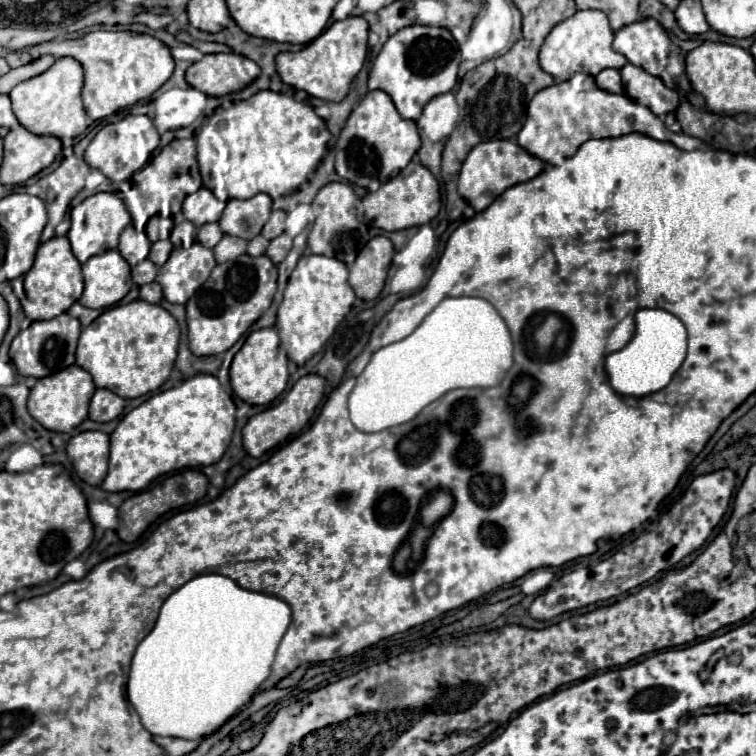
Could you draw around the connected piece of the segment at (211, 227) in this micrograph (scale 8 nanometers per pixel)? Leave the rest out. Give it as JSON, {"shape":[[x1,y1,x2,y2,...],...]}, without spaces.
{"shape":[[203,224,203,226,197,230,197,240,199,240,205,248,215,248,221,238,223,238,223,232,221,232,219,224]]}

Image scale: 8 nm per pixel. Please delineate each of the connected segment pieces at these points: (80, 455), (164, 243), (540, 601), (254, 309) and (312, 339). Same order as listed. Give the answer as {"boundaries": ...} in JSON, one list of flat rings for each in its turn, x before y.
{"boundaries":[[[79,432,67,442,67,456,83,482,99,486,107,474,109,436,105,432]],[[159,240,159,242,155,242,153,246,151,246,151,252,149,252,149,260,153,260,157,266,161,266,161,264,165,264,165,260,169,258,169,254,171,254,171,242,169,240]],[[727,468,697,476,687,488,687,492,671,506,671,510,661,516,661,520,653,526,653,530,645,532,635,542,627,544,617,554,599,562,597,566,579,568,557,578,549,586,549,590,545,590,533,600,533,604,529,606,529,614,535,620,549,620,563,612,583,608,587,604,609,600,613,596,629,592,631,588,651,580,661,570,675,566,683,556,691,554,693,550,705,544,711,530,719,524,719,520,727,512,733,488,735,488,735,474]],[[239,256,217,264,209,280,187,300,189,348,195,356,211,356,229,350,249,326,271,306,277,290,277,266,267,256]],[[307,254,301,256,297,268,289,276,289,284,283,294,283,302,277,312,275,330,279,332,281,346,287,358,297,366,303,366,311,356,315,356,325,342,333,336,337,324,349,314,355,300,355,292,347,282,347,266,337,258]]]}

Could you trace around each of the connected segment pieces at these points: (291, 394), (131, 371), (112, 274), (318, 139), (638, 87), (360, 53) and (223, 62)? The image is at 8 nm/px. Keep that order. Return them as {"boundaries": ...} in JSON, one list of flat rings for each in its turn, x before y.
{"boundaries":[[[307,374,307,376,299,378,293,384,293,388,283,396,283,400,279,404,275,404,269,410,259,412,259,414,249,418,249,422,243,428,243,446,245,446,245,450,251,456,259,458,267,450,271,450,277,444,281,444,283,440,287,440,289,436,297,436,309,424,309,420,313,418,315,408,319,406,321,398,323,398,323,392,325,392,325,380,321,376]],[[133,300,105,310,83,328,77,346,77,366,85,368,97,388,109,388,121,398,155,392,171,374,179,346,177,320,159,304]],[[117,250,89,258,83,264,83,278,85,290,79,302,87,308,109,308,133,286,129,264]],[[261,90,231,108,217,108,195,132,197,160,203,186,219,200,253,198,259,192,271,198,297,190,321,162,331,132,313,108,295,98]],[[627,64,621,68,621,80,627,96,647,106,657,116,677,110,681,102,675,90,667,88,659,78,649,76,643,68,637,68,635,64]],[[349,16,345,20,333,22,319,38,307,44,299,52,279,52,275,56,275,66,281,80,293,88,305,90,315,98,341,102,357,72,363,68,367,58,367,22,361,16]],[[205,54,187,68,185,80,209,96,225,96,243,90,259,74,261,68,241,54]]]}

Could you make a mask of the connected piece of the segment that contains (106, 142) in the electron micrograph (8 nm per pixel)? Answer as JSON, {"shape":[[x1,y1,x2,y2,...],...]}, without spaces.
{"shape":[[129,114,127,118,123,118,123,120,115,122,115,124,103,126,95,134,95,138,91,140,91,144,85,150,85,162,91,168,101,170,109,180,123,182,123,180,131,178,133,172,137,172,139,168,143,168,147,164,149,156,153,154,153,150,157,146,159,146,159,132,153,126,151,118]]}

